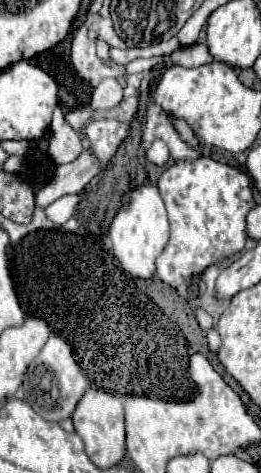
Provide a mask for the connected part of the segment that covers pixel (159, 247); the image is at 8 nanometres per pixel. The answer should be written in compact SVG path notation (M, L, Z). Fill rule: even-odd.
M142 184L132 186L130 192L124 196L116 216L112 218L110 226L103 238L104 248L114 252L122 268L136 276L136 278L154 278L154 260L164 250L168 242L168 218L166 206L156 184Z

